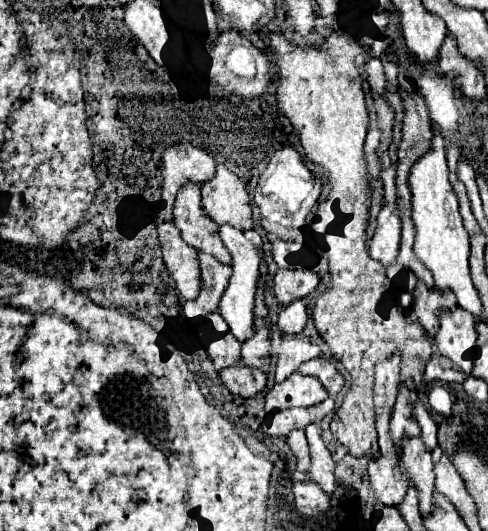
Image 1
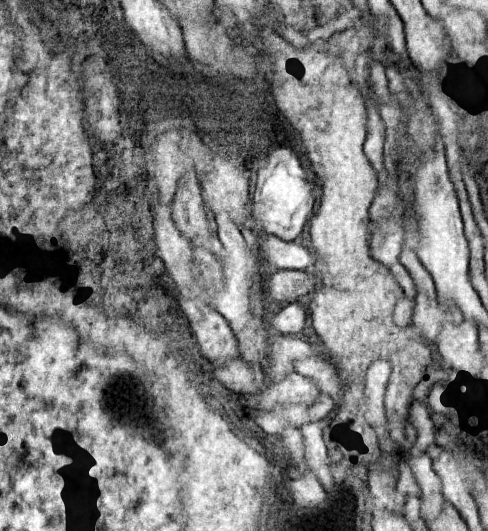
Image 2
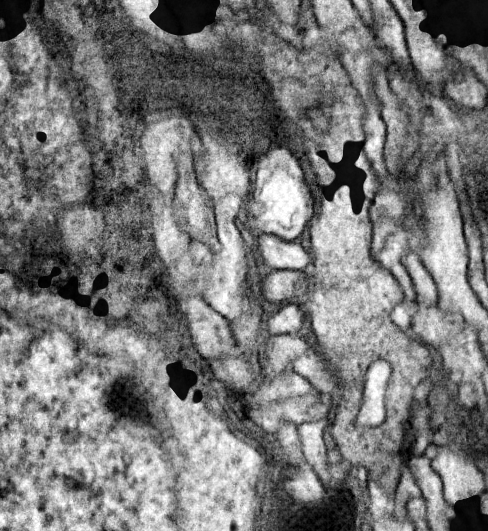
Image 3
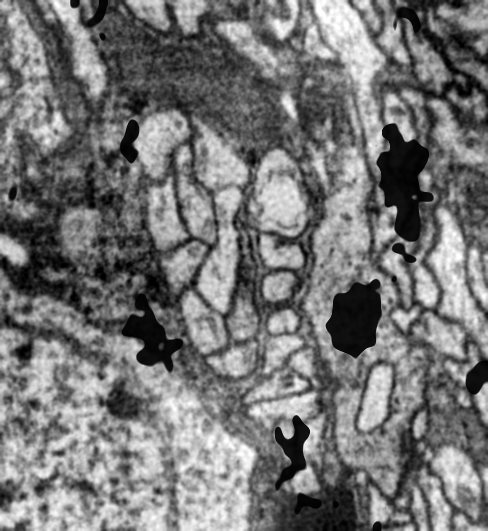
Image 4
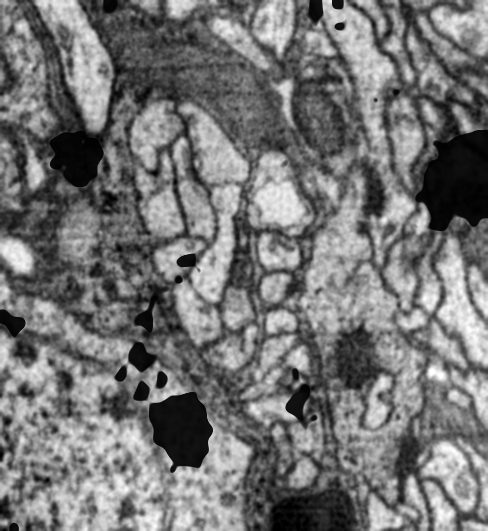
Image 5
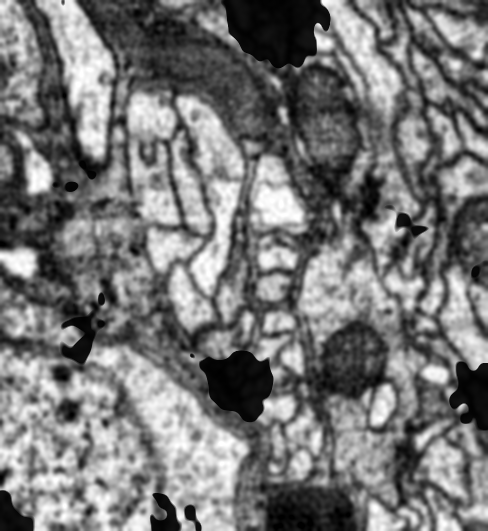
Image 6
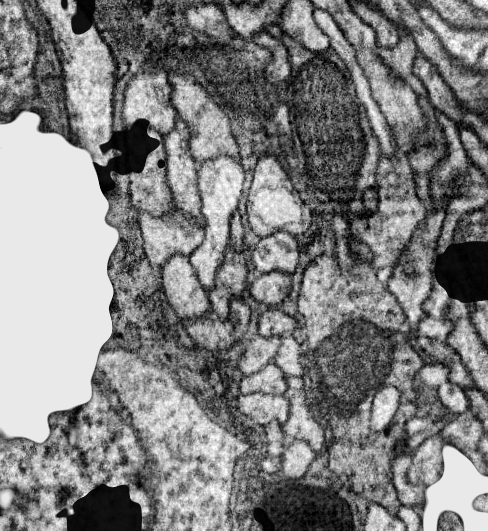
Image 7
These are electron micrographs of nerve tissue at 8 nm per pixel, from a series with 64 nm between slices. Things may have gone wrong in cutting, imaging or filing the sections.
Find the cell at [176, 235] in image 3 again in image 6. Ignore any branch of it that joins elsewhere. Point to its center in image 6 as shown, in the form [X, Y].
[155, 200]

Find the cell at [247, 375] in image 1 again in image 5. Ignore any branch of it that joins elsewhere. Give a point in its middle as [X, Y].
[236, 351]

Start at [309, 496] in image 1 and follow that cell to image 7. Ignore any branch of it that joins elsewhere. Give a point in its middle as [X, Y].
[298, 457]

